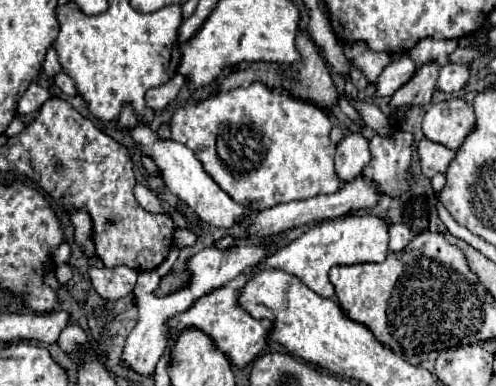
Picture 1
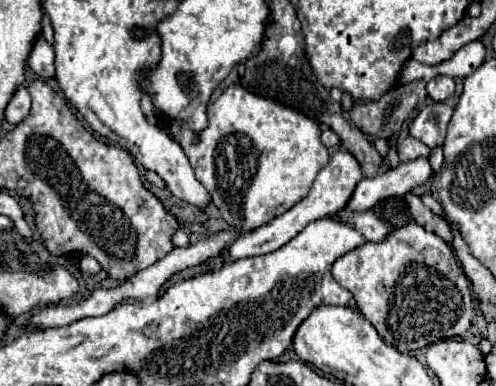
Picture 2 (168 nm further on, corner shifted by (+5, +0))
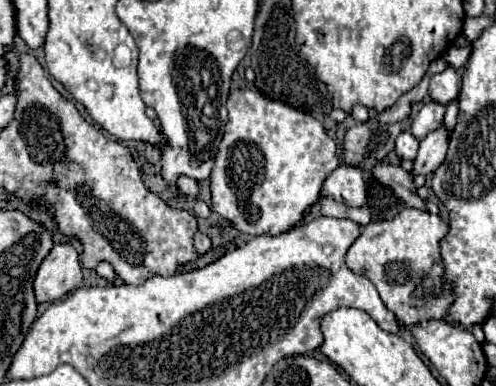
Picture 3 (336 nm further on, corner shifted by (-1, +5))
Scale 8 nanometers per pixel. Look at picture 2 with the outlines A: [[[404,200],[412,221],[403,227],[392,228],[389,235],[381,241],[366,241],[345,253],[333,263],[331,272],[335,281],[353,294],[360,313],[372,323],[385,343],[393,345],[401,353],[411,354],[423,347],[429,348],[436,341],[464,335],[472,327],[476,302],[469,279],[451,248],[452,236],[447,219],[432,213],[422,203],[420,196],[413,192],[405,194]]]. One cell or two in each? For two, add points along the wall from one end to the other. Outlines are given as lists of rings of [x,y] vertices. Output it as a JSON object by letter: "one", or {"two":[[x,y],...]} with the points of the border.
{"A":{"two":[[412,220],[425,229],[438,234],[450,246]]}}

